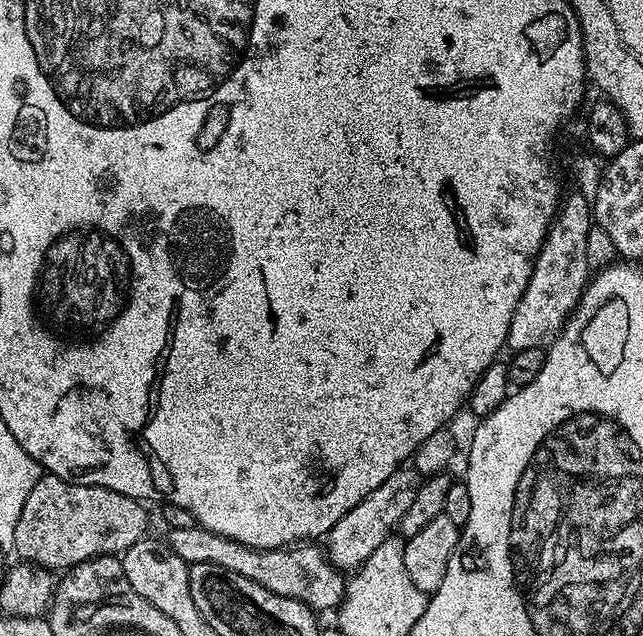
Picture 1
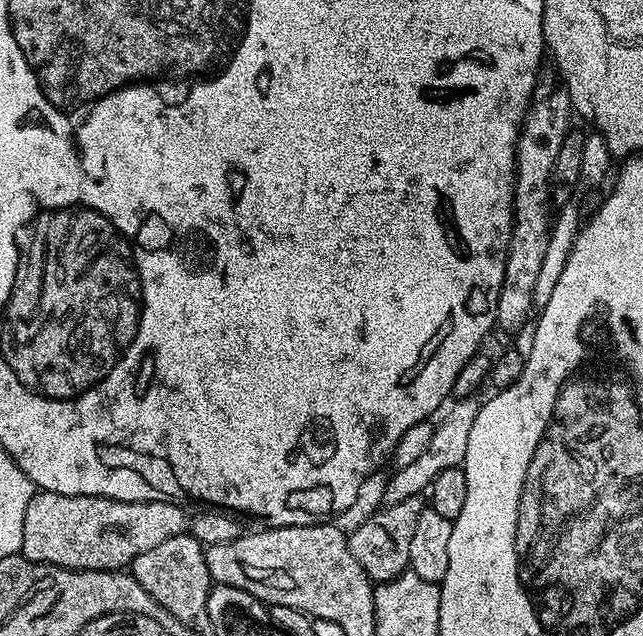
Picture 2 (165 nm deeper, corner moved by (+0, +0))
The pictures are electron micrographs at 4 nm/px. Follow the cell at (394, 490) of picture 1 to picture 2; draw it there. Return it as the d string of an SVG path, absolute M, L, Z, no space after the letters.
M468 397L464 400L457 400L443 413L444 418L437 421L434 436L430 440L430 447L418 458L416 462L402 468L396 468L388 485L384 488L385 505L397 504L405 501L406 498L423 495L443 470L461 467L464 463L467 443L470 438L470 429L477 416L480 402L477 397Z

